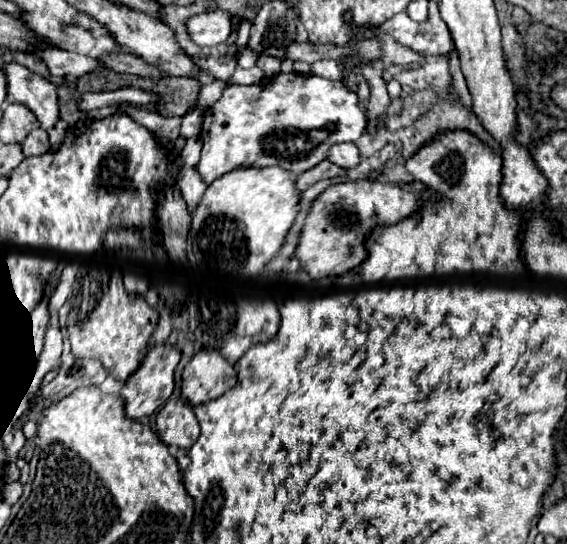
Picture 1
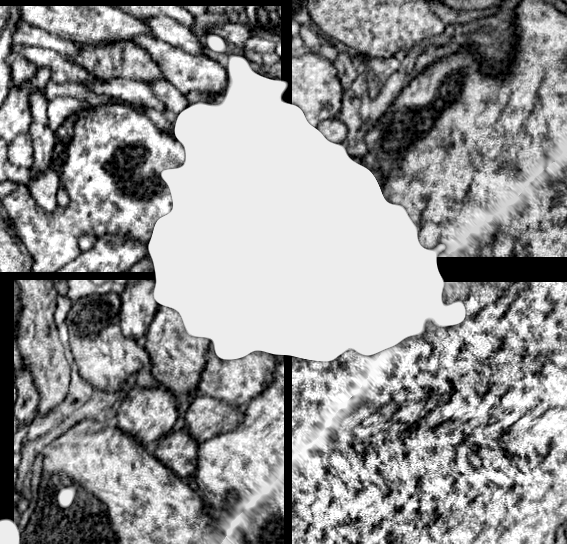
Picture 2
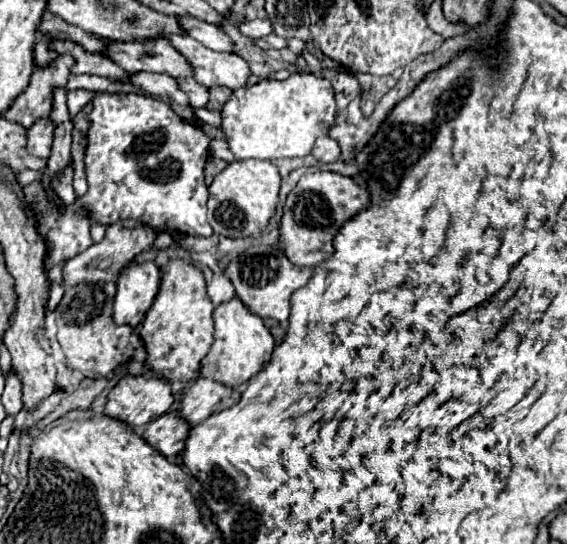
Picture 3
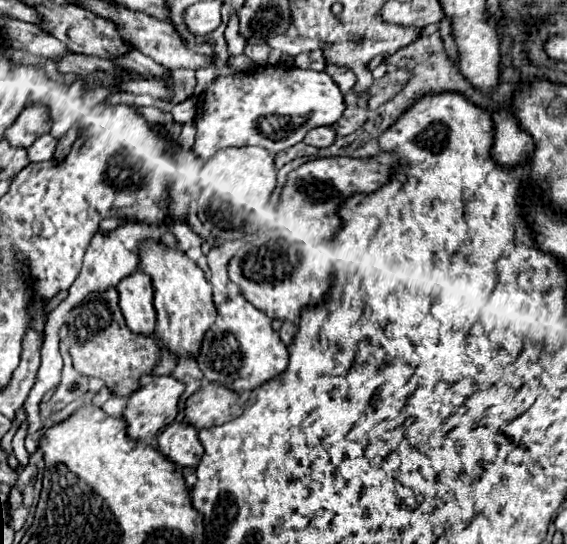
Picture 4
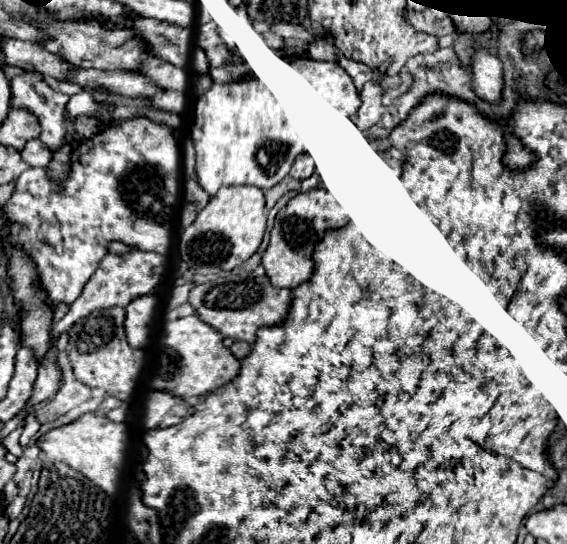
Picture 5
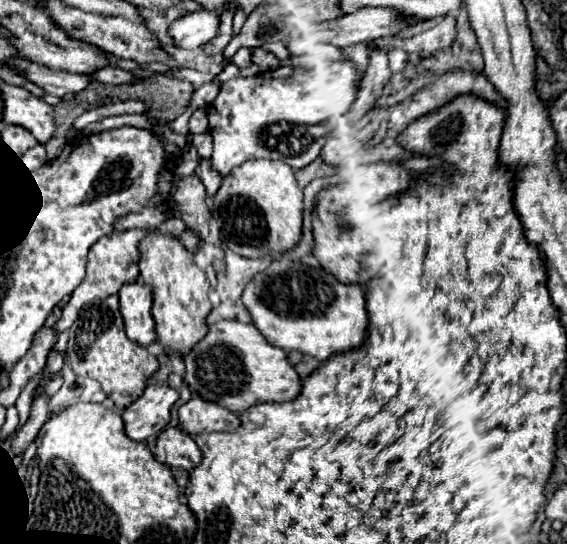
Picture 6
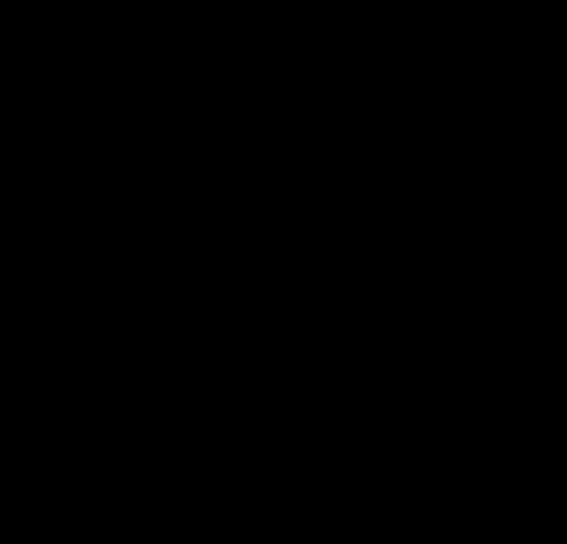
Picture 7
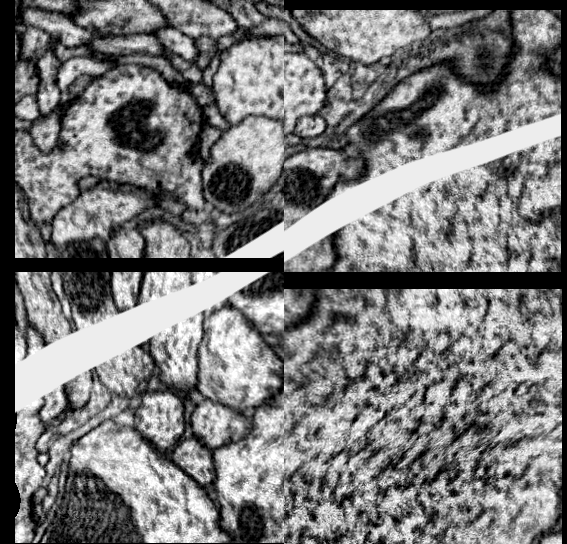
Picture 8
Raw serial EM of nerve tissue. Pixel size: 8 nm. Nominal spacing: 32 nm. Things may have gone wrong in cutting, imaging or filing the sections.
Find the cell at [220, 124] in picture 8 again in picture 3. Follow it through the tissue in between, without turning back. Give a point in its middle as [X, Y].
[219, 147]

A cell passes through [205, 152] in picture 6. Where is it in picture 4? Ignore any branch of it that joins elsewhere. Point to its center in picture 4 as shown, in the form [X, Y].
[186, 140]

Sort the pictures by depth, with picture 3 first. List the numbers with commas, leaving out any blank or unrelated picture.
3, 2, 8, 5, 4, 1, 6

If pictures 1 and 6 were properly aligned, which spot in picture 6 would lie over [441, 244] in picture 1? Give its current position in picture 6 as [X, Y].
[430, 213]

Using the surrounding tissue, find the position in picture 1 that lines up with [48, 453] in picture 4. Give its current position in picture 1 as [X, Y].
[45, 432]

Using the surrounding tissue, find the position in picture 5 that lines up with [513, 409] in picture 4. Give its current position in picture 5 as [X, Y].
[473, 413]

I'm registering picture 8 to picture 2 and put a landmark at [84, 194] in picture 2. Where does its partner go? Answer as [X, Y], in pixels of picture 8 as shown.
[86, 142]

